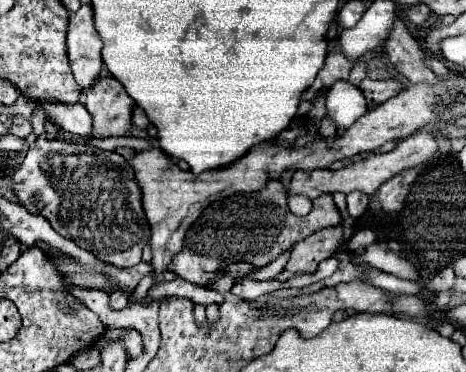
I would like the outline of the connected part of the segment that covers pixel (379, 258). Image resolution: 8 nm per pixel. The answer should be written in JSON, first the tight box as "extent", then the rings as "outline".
{"extent":[353,242,417,280],"outline":[[[377,242],[377,244],[371,244],[367,246],[367,252],[365,256],[357,256],[353,260],[355,264],[369,264],[377,270],[383,270],[383,272],[389,272],[389,274],[395,274],[399,278],[409,278],[409,280],[417,280],[417,270],[411,262],[395,256],[383,242]]]}

